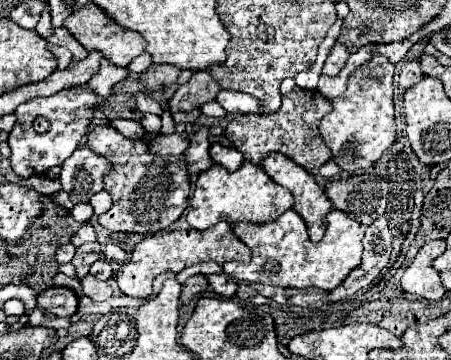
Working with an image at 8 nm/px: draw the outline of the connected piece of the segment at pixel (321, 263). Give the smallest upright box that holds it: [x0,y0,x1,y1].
[223,210,363,290]

